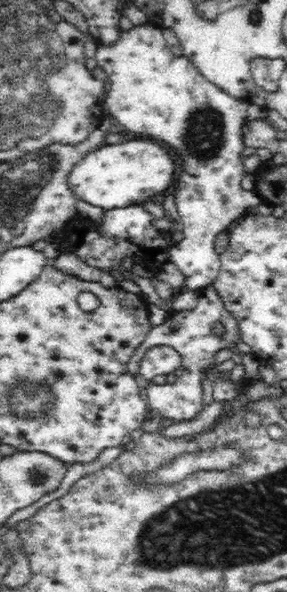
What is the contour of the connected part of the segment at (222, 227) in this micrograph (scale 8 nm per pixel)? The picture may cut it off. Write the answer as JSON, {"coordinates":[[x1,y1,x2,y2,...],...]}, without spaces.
{"coordinates":[[147,24,143,26,133,27,128,31,121,31,118,34,118,39,115,44,111,44,109,47,107,45,98,45,98,49,95,53,95,60,97,60,97,65,100,69,103,69,103,72,107,75,108,82,106,84,105,112,111,114,127,132,133,132,133,134,145,134,145,136,151,136,155,140,161,140,165,142,169,148,173,148,179,156,181,156,181,174,177,182,174,184,173,197,175,197,175,207,177,207,177,212,180,216,181,223,181,232,183,233,184,238,177,242,175,246,170,250,170,262,174,266,177,266,179,270,185,275,185,286,187,286,187,291,194,290,199,292,204,287,207,287,213,283,213,280,217,277,219,269,221,269,220,254,215,251,215,239,219,233,226,233,227,227,230,224,233,224,235,220,239,220,241,216,247,214,251,211,252,208,255,208,258,204,261,204,260,196,257,196,256,189,245,190,241,187,241,180,243,177,248,174,245,171,245,165,243,161,245,156,243,155,243,150,245,150,245,143,243,140,243,127,249,120,248,108,249,103,244,99,239,99,237,97,231,96,222,88,219,88,216,84,213,84,210,80,205,78,205,75,201,75,201,72,193,62,189,60,184,55,175,56,167,46,167,41,161,32,161,28,155,25]]}

